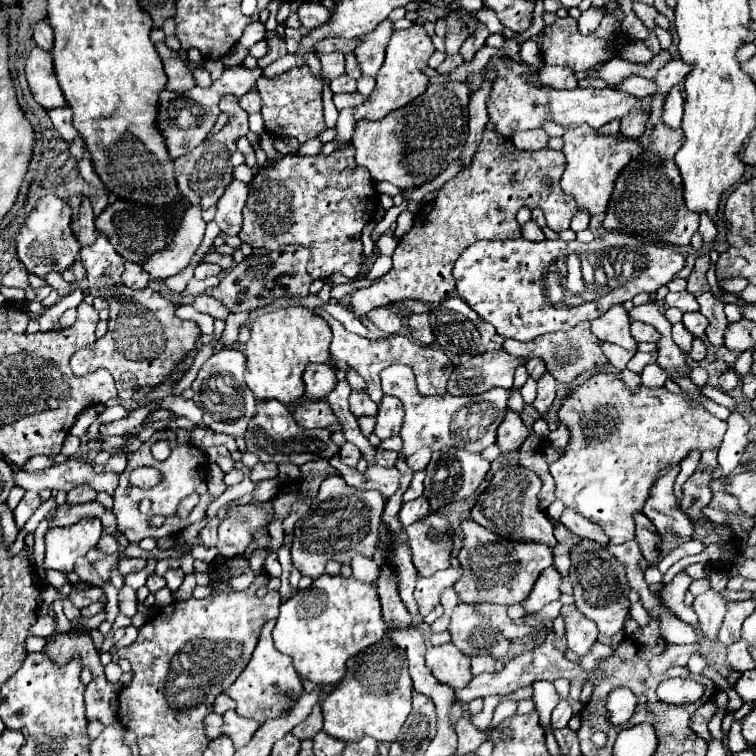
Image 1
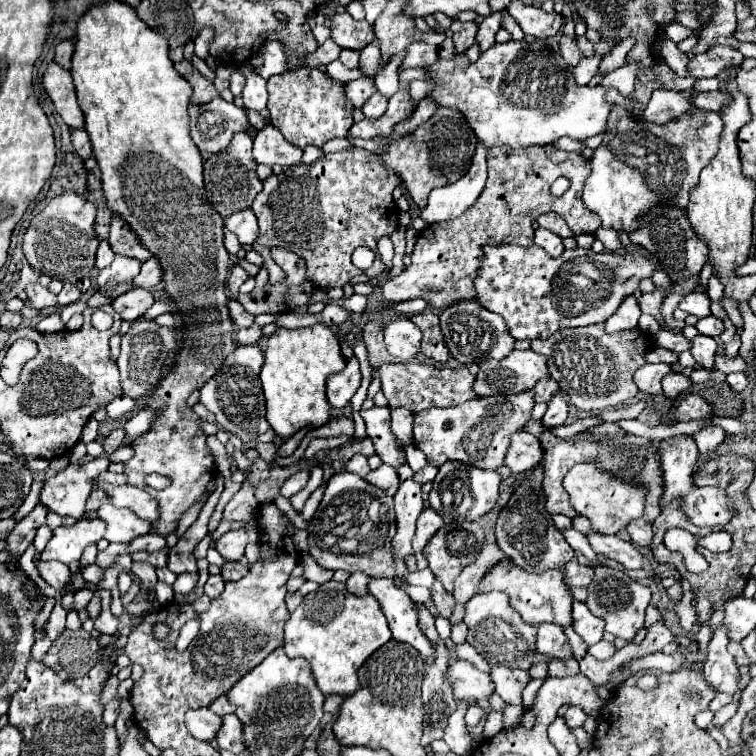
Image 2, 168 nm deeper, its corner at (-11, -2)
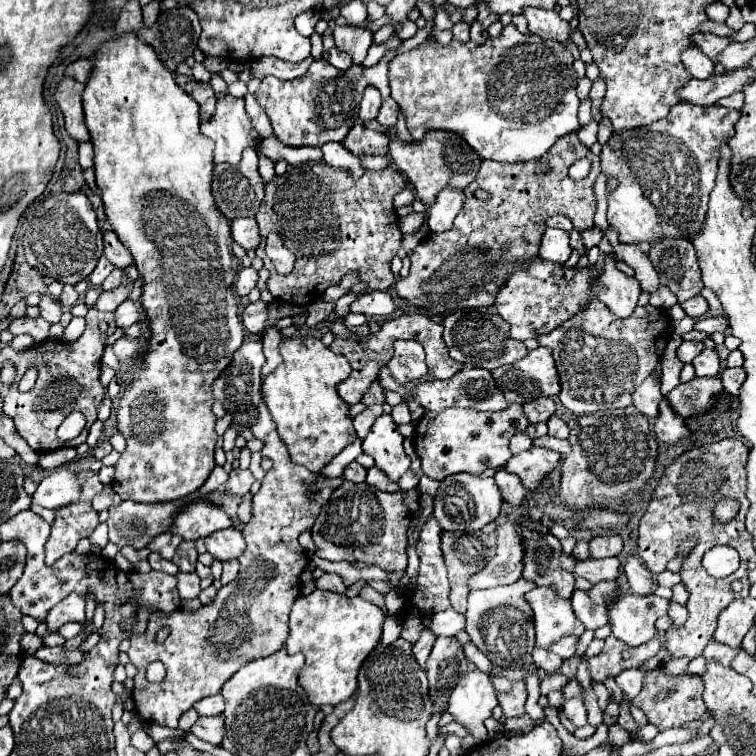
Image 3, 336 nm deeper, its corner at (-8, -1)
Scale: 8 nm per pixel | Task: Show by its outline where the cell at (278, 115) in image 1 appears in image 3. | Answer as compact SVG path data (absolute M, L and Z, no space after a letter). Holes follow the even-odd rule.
M434 19L426 21L424 29L418 29L418 33L404 41L404 45L398 51L388 51L380 63L374 67L366 68L360 65L352 65L346 71L338 71L332 67L326 59L316 59L308 73L304 73L298 79L282 81L278 77L264 77L256 95L256 101L272 121L276 137L288 145L288 147L306 147L306 145L324 145L328 141L344 141L350 127L358 121L358 107L362 101L362 91L366 85L376 87L383 99L390 96L388 80L388 61L392 55L398 55L406 49L414 49L424 39L430 37L434 29Z

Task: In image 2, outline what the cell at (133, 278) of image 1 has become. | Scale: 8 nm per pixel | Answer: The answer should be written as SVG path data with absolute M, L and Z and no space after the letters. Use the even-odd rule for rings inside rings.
M135 286L129 292L125 292L119 298L115 298L111 306L117 314L121 314L123 320L131 323L145 314L147 308L153 306L153 302L155 302L155 298L153 298L151 290Z

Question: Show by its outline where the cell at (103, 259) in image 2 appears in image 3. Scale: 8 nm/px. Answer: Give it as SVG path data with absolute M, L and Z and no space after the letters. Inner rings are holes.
M102 257L102 259L98 261L98 265L96 265L96 269L92 271L92 275L88 277L88 283L90 283L92 287L100 287L112 269L114 269L114 267Z

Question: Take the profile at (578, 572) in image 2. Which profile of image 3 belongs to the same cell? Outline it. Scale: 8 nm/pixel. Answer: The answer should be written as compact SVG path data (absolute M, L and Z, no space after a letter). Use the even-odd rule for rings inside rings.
M608 557L608 559L588 559L576 563L576 575L588 579L592 585L600 581L616 581L620 575L620 559Z

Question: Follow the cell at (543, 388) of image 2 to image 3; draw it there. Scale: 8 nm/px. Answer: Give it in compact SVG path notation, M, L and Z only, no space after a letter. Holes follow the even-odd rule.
M540 397L540 401L532 401L532 403L524 405L522 411L530 423L538 423L538 421L546 423L554 415L556 403L550 397Z

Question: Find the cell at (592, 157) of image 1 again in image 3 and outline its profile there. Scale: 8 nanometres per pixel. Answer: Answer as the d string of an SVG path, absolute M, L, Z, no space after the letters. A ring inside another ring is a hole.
M678 103L670 109L670 115L640 127L630 129L620 135L612 135L602 147L600 163L606 177L616 177L618 187L608 195L607 221L618 229L622 243L658 243L660 239L688 239L692 241L696 233L706 223L708 195L714 187L720 161L720 145L734 135L734 125L740 119L740 111L712 105L700 107L690 103Z

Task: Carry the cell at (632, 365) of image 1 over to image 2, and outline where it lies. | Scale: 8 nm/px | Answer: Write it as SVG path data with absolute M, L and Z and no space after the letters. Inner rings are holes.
M645 364L635 372L635 384L641 392L645 394L661 394L661 378L663 374L667 374L667 370L671 370L669 364Z

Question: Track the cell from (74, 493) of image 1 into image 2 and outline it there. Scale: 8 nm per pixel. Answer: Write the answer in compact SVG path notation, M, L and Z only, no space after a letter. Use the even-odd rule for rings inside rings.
M93 489L86 502L86 511L97 511L105 501L107 501L105 492L101 489Z

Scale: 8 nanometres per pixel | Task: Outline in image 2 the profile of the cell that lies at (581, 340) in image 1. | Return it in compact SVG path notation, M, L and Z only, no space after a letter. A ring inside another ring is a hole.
M591 324L583 328L563 328L547 340L533 340L531 350L547 358L549 374L557 380L561 392L579 410L601 412L629 404L637 394L633 374L645 364L643 356L649 352L653 338L641 330L629 330L619 334L607 334L603 324Z

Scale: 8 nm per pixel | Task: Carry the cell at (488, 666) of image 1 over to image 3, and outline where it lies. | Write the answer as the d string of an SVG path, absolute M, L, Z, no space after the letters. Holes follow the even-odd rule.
M514 681L512 685L512 691L510 693L498 693L498 699L500 699L500 705L504 709L504 715L506 717L520 717L524 715L524 705L526 705L526 685L524 681Z

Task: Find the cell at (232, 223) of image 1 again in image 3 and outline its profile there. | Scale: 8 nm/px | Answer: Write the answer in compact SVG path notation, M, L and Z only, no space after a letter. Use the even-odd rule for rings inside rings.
M234 219L232 221L232 237L246 251L256 249L260 245L260 233L256 219Z

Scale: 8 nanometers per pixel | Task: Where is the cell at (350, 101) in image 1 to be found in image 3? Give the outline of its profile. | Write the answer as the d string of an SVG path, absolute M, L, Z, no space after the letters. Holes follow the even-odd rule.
M392 97L390 99L384 99L384 103L382 103L380 113L378 113L376 119L384 127L394 127L396 125L396 121L398 121L398 105L396 105L396 101L392 101Z

